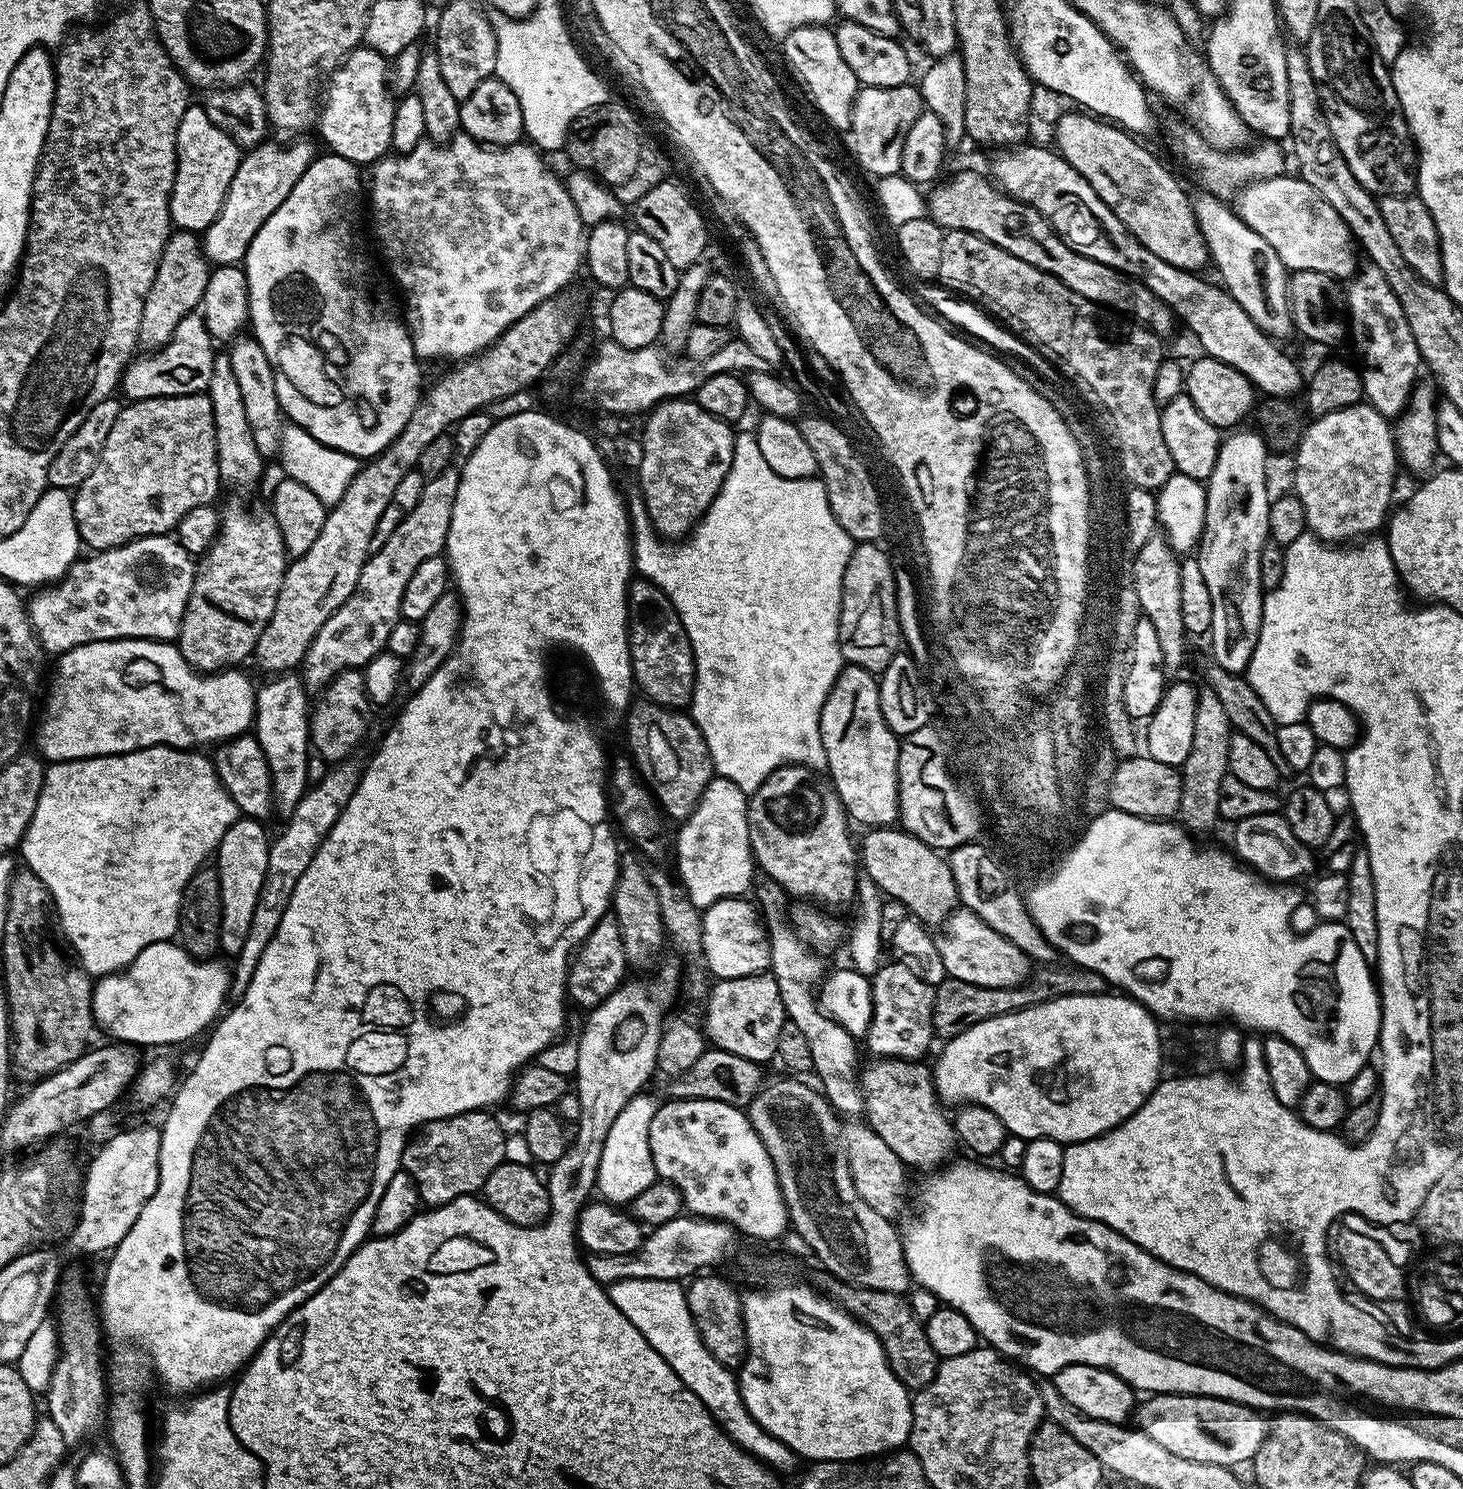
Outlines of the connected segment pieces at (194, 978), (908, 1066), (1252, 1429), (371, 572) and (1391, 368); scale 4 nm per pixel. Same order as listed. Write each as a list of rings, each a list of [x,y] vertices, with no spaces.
[[[164,941],[148,946],[134,963],[93,985],[92,1017],[119,1043],[140,1048],[176,1044],[213,1025],[230,987],[231,973],[217,959],[197,960],[179,943]]]
[[[876,1058],[871,1062],[873,1064],[865,1068],[863,1065],[860,1072],[860,1088],[864,1091],[862,1116],[868,1127],[882,1138],[882,1142],[886,1142],[886,1146],[890,1146],[890,1150],[894,1150],[894,1154],[898,1154],[909,1169],[936,1170],[951,1161],[958,1141],[953,1121],[944,1117],[945,1109],[936,1095],[933,1069],[929,1065],[927,1068],[920,1060]]]
[[[1178,1392],[1152,1394],[1134,1408],[1134,1424],[1141,1432],[1150,1434],[1154,1442],[1166,1446],[1170,1454],[1178,1454],[1178,1458],[1190,1458],[1190,1462],[1206,1462],[1214,1466],[1222,1466],[1233,1470],[1239,1464],[1247,1465],[1258,1454],[1262,1442],[1270,1431],[1270,1420],[1263,1411],[1252,1408],[1248,1404],[1239,1404],[1233,1400],[1224,1400],[1221,1396],[1190,1396]]]
[[[456,466],[442,470],[442,474],[425,479],[424,489],[414,510],[410,510],[402,518],[402,522],[398,522],[398,526],[394,526],[394,534],[390,534],[390,538],[386,538],[386,542],[382,542],[382,546],[369,555],[368,561],[362,566],[362,574],[358,574],[358,586],[354,590],[354,594],[350,594],[350,598],[346,598],[346,602],[342,602],[339,610],[327,620],[322,626],[322,630],[318,630],[314,642],[308,647],[302,665],[302,679],[305,688],[309,690],[325,688],[338,673],[345,672],[347,668],[363,669],[372,659],[387,649],[390,630],[394,630],[394,626],[402,619],[400,615],[402,594],[410,582],[410,574],[414,574],[414,570],[418,570],[418,566],[422,566],[422,562],[426,562],[426,558],[434,558],[445,551],[459,481],[460,468]]]
[[[1361,267],[1355,277],[1347,281],[1346,287],[1346,324],[1350,329],[1350,340],[1352,336],[1356,343],[1355,359],[1364,387],[1364,400],[1389,422],[1395,421],[1404,415],[1412,390],[1418,383],[1416,375],[1422,372],[1414,334],[1410,334],[1410,326],[1406,322],[1406,314],[1402,314],[1398,297],[1394,295],[1394,290],[1390,290],[1386,278],[1382,278],[1382,270]]]

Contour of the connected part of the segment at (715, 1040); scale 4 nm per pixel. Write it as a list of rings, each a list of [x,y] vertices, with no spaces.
[[[759,974],[746,977],[730,978],[729,980],[717,979],[713,984],[714,986],[712,988],[712,993],[710,993],[711,988],[707,993],[707,996],[709,995],[708,1009],[706,1009],[704,1012],[704,1024],[702,1023],[702,1031],[706,1037],[707,1043],[713,1048],[721,1048],[730,1054],[738,1054],[742,1058],[752,1060],[758,1065],[767,1065],[767,1060],[769,1059],[771,1061],[773,1057],[775,1057],[776,1047],[778,1046],[778,1030],[782,1030],[782,1026],[784,1025],[784,1021],[786,1019],[784,1015],[784,1007],[782,1006],[782,994],[778,994],[778,982],[770,974]]]

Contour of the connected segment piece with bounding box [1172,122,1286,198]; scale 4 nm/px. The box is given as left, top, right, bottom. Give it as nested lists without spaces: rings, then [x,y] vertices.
[[[1183,122],[1184,124],[1176,124],[1172,128],[1172,148],[1176,151],[1176,156],[1181,160],[1182,163],[1185,164],[1186,167],[1189,168],[1192,172],[1200,172],[1200,185],[1201,189],[1207,190],[1221,198],[1228,198],[1233,195],[1237,190],[1244,187],[1245,184],[1251,184],[1253,180],[1265,180],[1266,178],[1270,178],[1271,176],[1282,176],[1285,175],[1286,168],[1284,168],[1284,156],[1286,160],[1286,152],[1280,149],[1281,145],[1276,142],[1260,142],[1260,145],[1257,148],[1249,147],[1247,150],[1225,150],[1222,148],[1215,148],[1214,146],[1210,146],[1208,143],[1202,139],[1200,133],[1196,131],[1195,128],[1192,127],[1191,123]]]

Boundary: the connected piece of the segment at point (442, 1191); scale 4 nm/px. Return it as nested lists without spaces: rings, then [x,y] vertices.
[[[488,1110],[463,1112],[457,1116],[447,1116],[441,1120],[429,1120],[415,1129],[414,1135],[404,1146],[400,1167],[414,1178],[416,1189],[425,1205],[445,1204],[459,1196],[479,1193],[491,1171],[506,1160],[504,1154],[504,1128],[492,1117]]]

